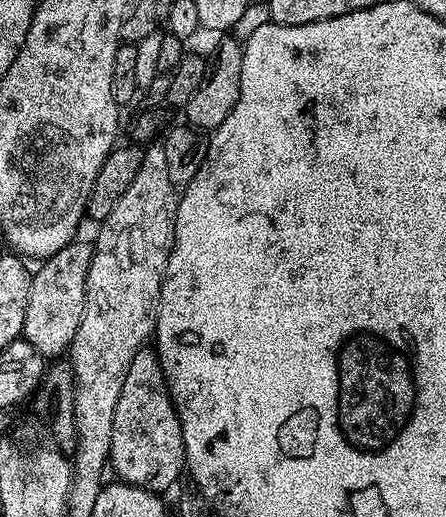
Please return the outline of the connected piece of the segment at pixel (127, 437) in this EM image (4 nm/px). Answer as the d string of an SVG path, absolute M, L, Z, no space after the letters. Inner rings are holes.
M144 348L129 360L129 372L125 372L125 384L121 384L121 396L117 396L117 408L113 412L113 440L111 441L110 469L115 469L114 477L131 486L146 490L164 492L182 475L185 470L185 448L183 433L171 396L167 393L167 381L159 363L159 355L154 349Z

